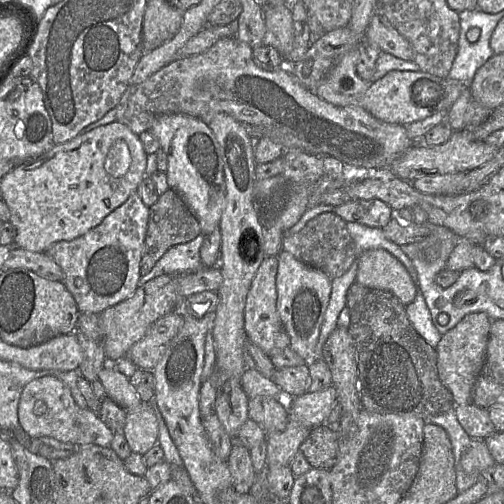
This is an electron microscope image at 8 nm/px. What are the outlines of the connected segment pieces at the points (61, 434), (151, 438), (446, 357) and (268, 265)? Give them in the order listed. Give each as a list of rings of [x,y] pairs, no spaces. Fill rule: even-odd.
[[[53,375],[36,378],[22,388],[18,419],[24,432],[32,438],[51,437],[77,447],[109,447],[115,434],[96,412],[79,407],[69,387]]]
[[[143,403],[139,408],[126,410],[127,417],[122,434],[134,453],[144,455],[158,443],[158,421],[149,404]]]
[[[485,312],[469,313],[443,334],[435,347],[439,378],[452,393],[456,405],[471,403],[473,385],[485,362],[491,323],[492,320]]]
[[[267,256],[262,260],[252,280],[244,308],[245,331],[248,339],[268,356],[290,346],[289,335],[277,312],[277,269],[277,256]]]

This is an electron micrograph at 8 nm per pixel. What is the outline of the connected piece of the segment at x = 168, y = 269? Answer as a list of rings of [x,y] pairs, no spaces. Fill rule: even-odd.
[[[200,234],[193,240],[172,246],[145,275],[141,275],[139,285],[160,275],[184,275],[204,267],[200,257],[200,247],[205,235]]]

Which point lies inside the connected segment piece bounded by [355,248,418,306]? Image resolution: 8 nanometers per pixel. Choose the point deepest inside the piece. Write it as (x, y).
(377, 268)

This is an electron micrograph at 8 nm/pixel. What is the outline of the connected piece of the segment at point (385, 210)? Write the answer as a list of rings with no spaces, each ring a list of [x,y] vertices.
[[[351,199],[334,208],[333,213],[346,222],[354,222],[369,227],[384,228],[393,217],[392,208],[380,199]]]

